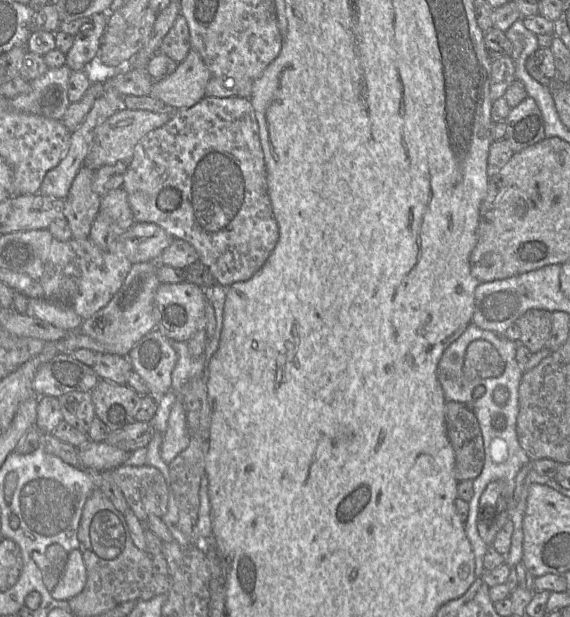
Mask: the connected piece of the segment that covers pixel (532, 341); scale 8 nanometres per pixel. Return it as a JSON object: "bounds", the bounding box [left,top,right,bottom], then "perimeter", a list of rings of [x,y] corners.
{"bounds":[515,309,552,353],"perimeter":[[[530,309],[520,316],[515,323],[520,329],[520,342],[531,353],[542,349],[547,342],[552,327],[552,312],[544,309]]]}

